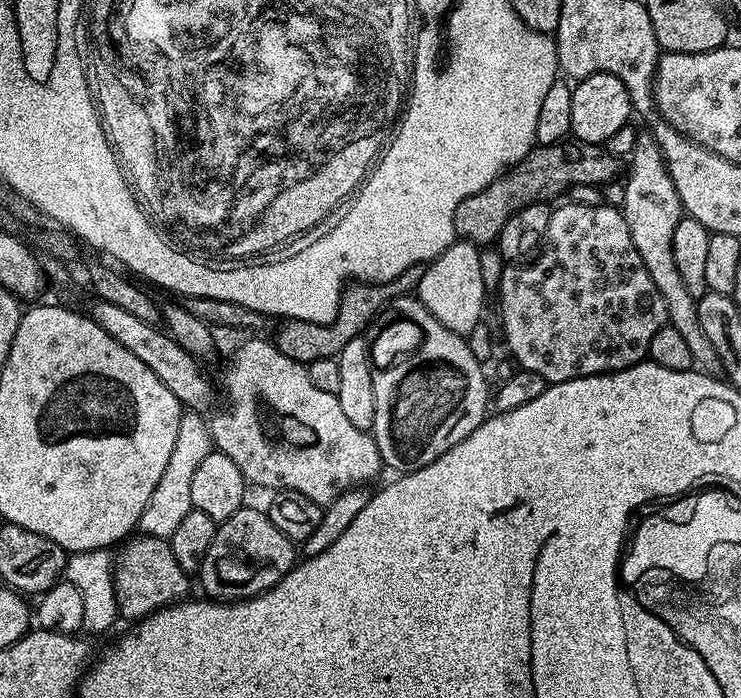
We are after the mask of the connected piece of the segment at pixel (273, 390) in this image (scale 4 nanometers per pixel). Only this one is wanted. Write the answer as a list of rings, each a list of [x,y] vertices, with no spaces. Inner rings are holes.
[[[248,338],[248,341],[233,354],[232,361],[224,368],[224,396],[228,399],[228,412],[220,412],[216,417],[208,420],[208,434],[212,438],[215,451],[226,454],[226,458],[230,458],[234,462],[234,466],[238,466],[238,470],[242,470],[245,481],[249,485],[257,484],[260,488],[268,488],[267,490],[282,488],[298,490],[298,494],[306,494],[306,498],[310,498],[310,502],[318,502],[321,506],[334,502],[334,498],[338,498],[344,492],[349,492],[352,488],[371,485],[371,480],[379,474],[380,468],[382,469],[380,451],[371,431],[363,432],[358,430],[358,426],[352,425],[346,419],[346,414],[342,410],[336,394],[326,394],[326,390],[318,390],[318,386],[314,386],[314,382],[310,382],[310,374],[305,365],[294,362],[294,358],[286,358],[286,354],[282,354],[282,350],[278,350],[271,339],[260,339],[264,338]]]

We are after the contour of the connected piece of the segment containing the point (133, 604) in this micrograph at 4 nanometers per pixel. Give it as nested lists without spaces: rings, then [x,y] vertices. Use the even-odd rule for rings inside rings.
[[[136,534],[120,550],[114,556],[112,581],[116,591],[116,606],[123,619],[125,616],[128,622],[142,620],[157,608],[179,602],[189,595],[189,573],[178,566],[172,545],[165,537]]]

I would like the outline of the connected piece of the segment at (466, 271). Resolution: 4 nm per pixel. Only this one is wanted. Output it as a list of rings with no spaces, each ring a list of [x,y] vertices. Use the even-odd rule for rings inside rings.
[[[460,238],[449,246],[438,257],[425,267],[420,285],[416,287],[415,295],[446,326],[446,330],[454,330],[454,334],[467,338],[474,326],[482,323],[480,316],[484,312],[484,264],[480,261],[481,249]]]

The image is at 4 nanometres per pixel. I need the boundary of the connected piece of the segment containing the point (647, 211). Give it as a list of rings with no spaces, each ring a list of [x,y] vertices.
[[[637,131],[636,145],[626,160],[628,178],[623,181],[626,200],[622,207],[626,226],[630,230],[634,250],[638,250],[642,257],[642,266],[650,270],[650,278],[654,278],[654,286],[666,302],[668,324],[678,330],[686,346],[690,346],[693,365],[709,374],[716,374],[722,368],[720,355],[698,322],[697,297],[686,290],[686,282],[682,282],[682,274],[678,274],[678,265],[674,262],[674,230],[678,230],[678,222],[685,215],[684,207],[680,205],[678,190],[674,190],[674,182],[664,165],[664,155],[658,142],[651,131],[644,131]]]

